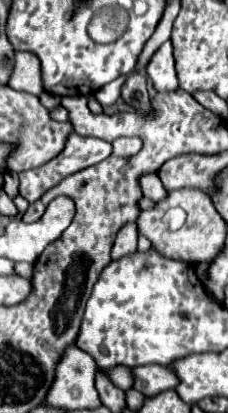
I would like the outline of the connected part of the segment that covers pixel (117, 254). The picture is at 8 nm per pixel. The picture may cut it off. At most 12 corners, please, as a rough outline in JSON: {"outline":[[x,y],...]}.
{"outline":[[126,224],[116,236],[112,260],[136,254],[136,224]]}

